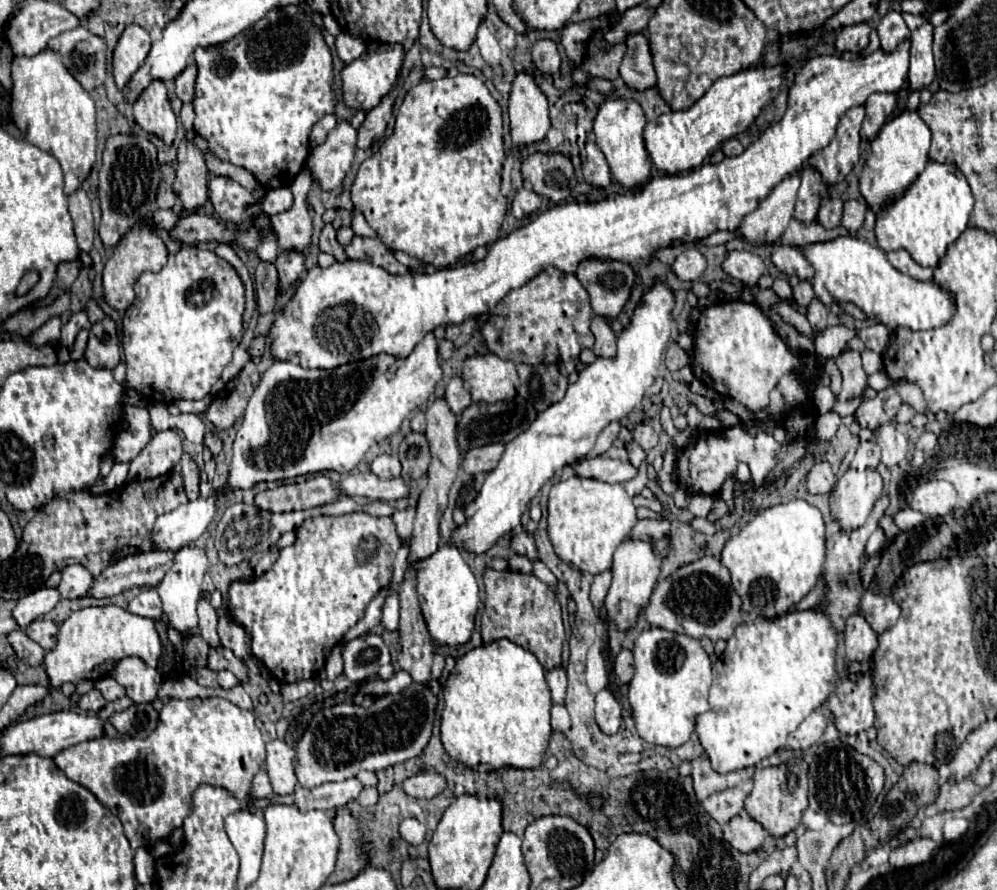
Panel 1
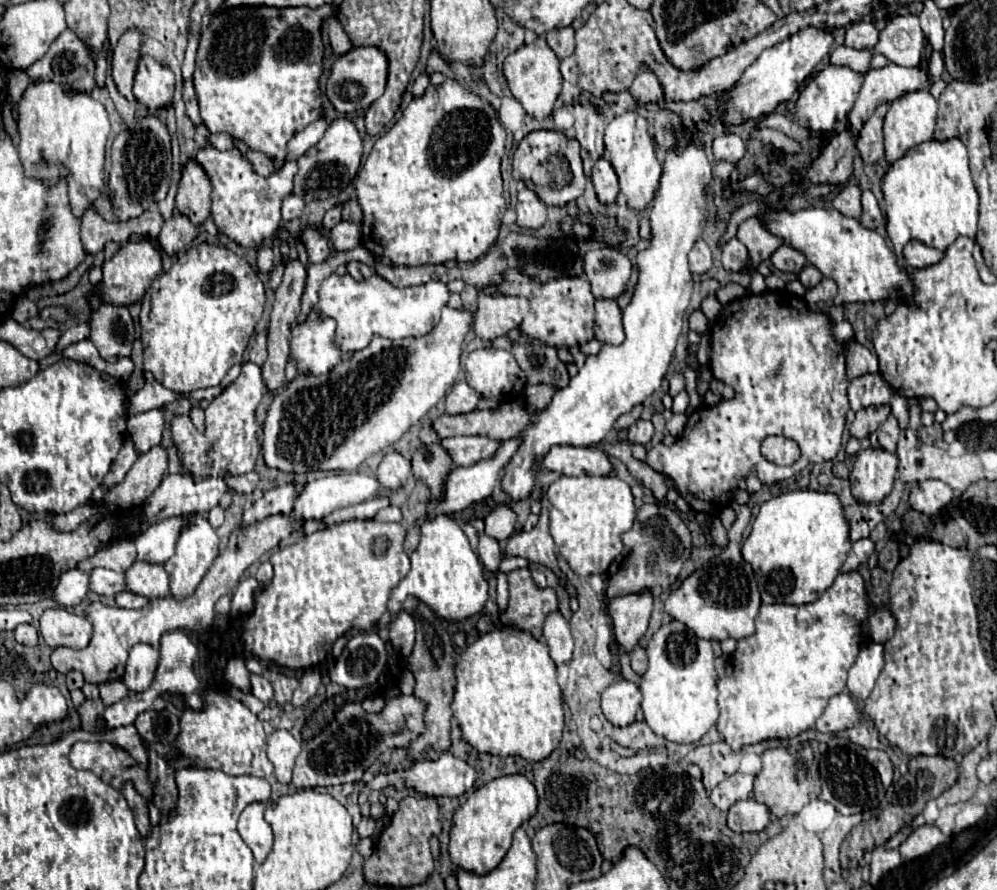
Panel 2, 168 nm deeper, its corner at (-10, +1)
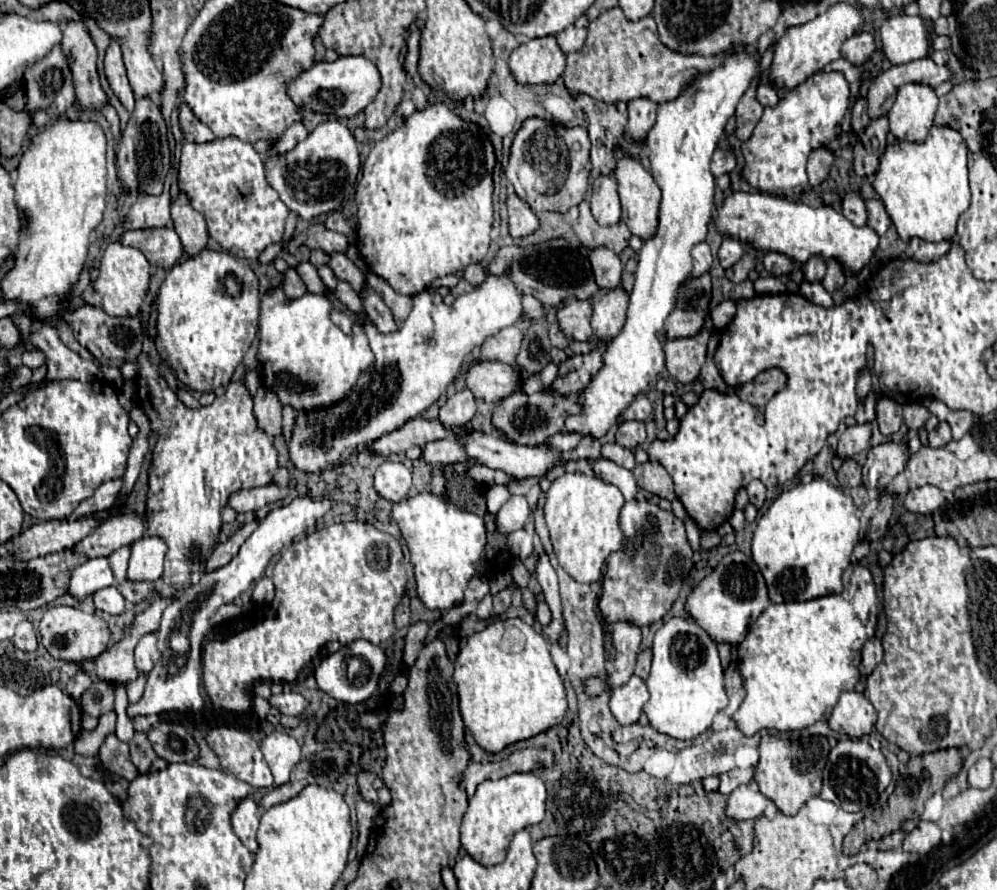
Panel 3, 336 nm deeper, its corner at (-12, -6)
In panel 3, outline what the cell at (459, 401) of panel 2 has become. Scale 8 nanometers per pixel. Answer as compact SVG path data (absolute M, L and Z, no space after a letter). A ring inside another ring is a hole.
M462 389L446 399L446 403L440 407L438 419L444 425L468 425L474 413L476 413L474 395L468 389Z

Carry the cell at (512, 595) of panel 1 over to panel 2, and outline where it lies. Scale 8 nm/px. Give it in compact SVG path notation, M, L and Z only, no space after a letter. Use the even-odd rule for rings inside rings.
M518 568L506 574L510 600L508 608L498 612L498 620L506 628L518 628L542 638L546 618L558 610L556 588L538 588L528 568Z

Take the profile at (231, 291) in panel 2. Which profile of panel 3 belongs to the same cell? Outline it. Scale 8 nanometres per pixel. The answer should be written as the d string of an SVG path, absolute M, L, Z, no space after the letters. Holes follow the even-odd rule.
M204 249L192 259L178 261L158 291L158 337L156 347L162 359L176 371L178 379L194 391L214 391L220 385L228 385L234 369L240 365L244 353L250 349L258 333L260 311L260 287L254 271L236 257L220 251Z

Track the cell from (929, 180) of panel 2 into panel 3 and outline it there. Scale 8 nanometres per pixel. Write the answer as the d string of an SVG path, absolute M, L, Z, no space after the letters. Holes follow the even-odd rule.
M932 125L926 141L922 143L894 139L886 145L880 155L874 189L904 241L912 237L928 241L952 239L958 217L970 205L966 153L966 141L962 135L952 127L938 125Z

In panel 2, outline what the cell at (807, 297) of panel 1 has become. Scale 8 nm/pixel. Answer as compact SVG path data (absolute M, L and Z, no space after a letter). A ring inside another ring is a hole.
M806 266L806 268L798 274L798 278L800 278L802 286L804 286L806 290L810 290L810 288L814 288L814 286L822 280L822 274L820 274L814 266Z

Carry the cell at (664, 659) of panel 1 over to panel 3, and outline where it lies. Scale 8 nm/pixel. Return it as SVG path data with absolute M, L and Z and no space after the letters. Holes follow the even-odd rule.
M672 617L656 631L652 653L652 669L646 679L650 699L644 705L650 725L676 739L698 737L710 729L714 715L728 705L716 641L696 621Z

